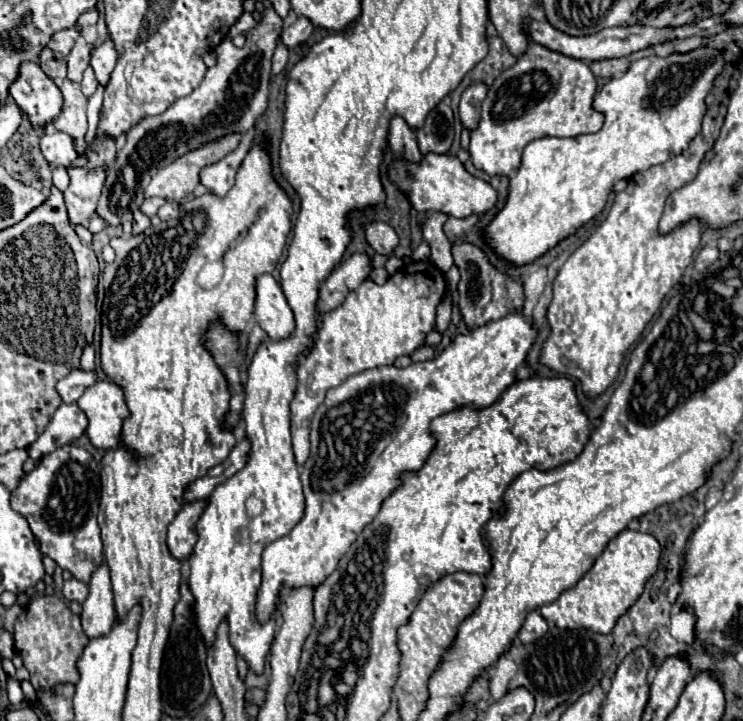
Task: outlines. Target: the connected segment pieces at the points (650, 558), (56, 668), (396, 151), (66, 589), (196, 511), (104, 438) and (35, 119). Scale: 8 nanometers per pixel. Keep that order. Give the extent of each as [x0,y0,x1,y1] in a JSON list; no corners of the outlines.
[[540,528,660,634],[14,596,88,690],[390,116,422,162],[62,578,88,602],[168,500,208,560],[76,380,130,452],[10,62,62,128]]

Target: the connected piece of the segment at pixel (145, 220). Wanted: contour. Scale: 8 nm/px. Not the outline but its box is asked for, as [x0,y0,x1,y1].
[132,210,150,234]

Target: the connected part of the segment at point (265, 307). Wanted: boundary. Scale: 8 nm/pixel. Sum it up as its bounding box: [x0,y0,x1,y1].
[256,274,296,340]

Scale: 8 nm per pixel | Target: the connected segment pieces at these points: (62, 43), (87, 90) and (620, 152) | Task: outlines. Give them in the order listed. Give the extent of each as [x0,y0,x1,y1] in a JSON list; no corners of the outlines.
[[48,28,78,56],[80,66,98,98],[482,48,724,266]]

